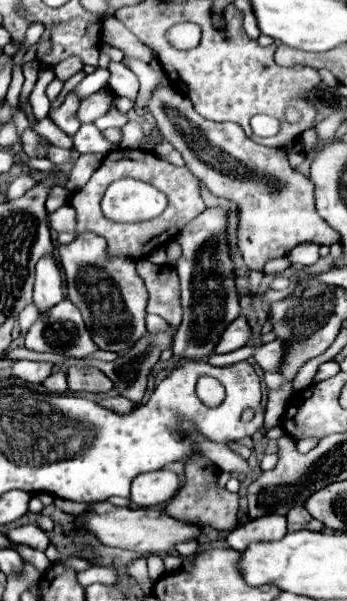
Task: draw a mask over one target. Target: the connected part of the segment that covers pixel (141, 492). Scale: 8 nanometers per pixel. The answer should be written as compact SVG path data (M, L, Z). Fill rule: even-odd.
M169 470L141 474L131 484L131 502L143 508L163 506L181 488L179 476Z

